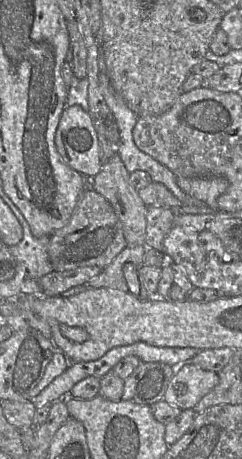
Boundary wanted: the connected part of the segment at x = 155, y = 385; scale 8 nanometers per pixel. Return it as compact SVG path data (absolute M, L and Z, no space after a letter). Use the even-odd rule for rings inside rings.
M141 362L124 381L123 401L152 406L162 401L177 366Z

